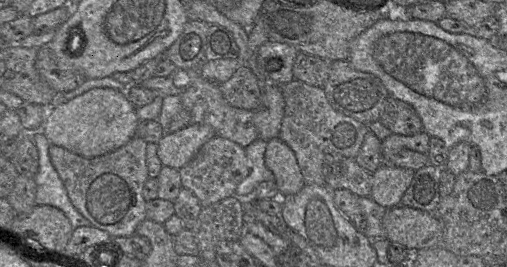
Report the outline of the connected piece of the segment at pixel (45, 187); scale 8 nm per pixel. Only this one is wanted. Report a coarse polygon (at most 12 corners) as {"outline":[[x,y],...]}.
{"outline":[[31,134],[39,152],[36,204],[60,209],[73,229],[91,226],[68,197],[51,162],[51,143]]}

